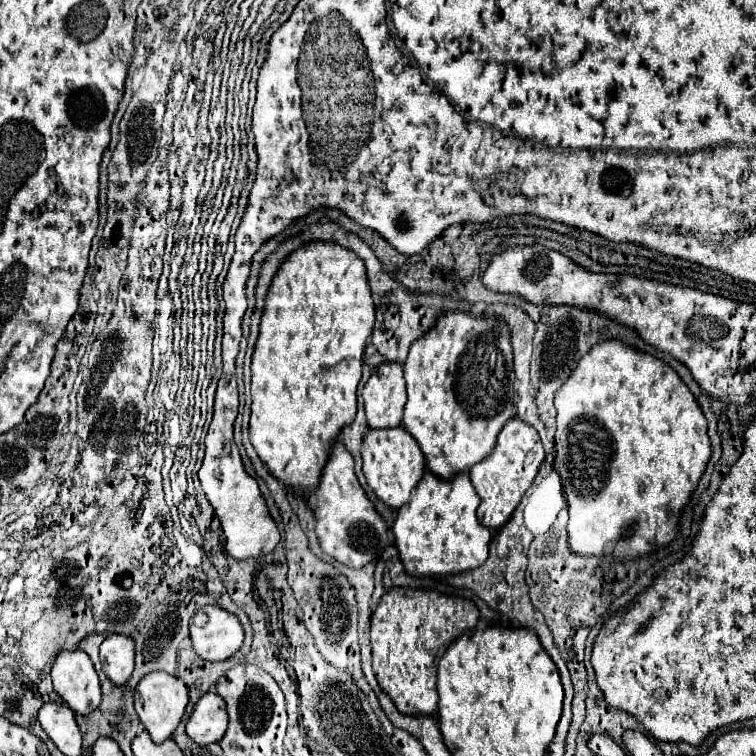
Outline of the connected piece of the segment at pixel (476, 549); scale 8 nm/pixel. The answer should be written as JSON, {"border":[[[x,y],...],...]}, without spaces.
{"border":[[[427,471],[413,491],[409,511],[405,511],[405,505],[399,507],[393,525],[395,547],[399,549],[405,573],[411,577],[455,575],[483,565],[489,555],[491,533],[477,521],[475,513],[479,503],[481,499],[467,473],[459,473],[451,481],[443,481]]]}

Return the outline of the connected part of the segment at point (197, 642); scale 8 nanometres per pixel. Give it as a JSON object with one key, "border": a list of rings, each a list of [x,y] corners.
{"border":[[[205,605],[191,621],[193,649],[205,661],[225,661],[241,649],[243,627],[239,619],[223,607]]]}

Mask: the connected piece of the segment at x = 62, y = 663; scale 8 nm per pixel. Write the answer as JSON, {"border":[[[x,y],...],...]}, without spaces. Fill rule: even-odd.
{"border":[[[61,651],[55,657],[53,687],[73,713],[87,715],[97,709],[101,701],[101,685],[91,657],[81,651]]]}

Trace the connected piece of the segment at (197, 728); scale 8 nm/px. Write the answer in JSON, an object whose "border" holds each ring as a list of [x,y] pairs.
{"border":[[[205,693],[197,701],[187,721],[187,735],[197,745],[209,745],[221,741],[225,731],[227,731],[225,701],[217,693]]]}

